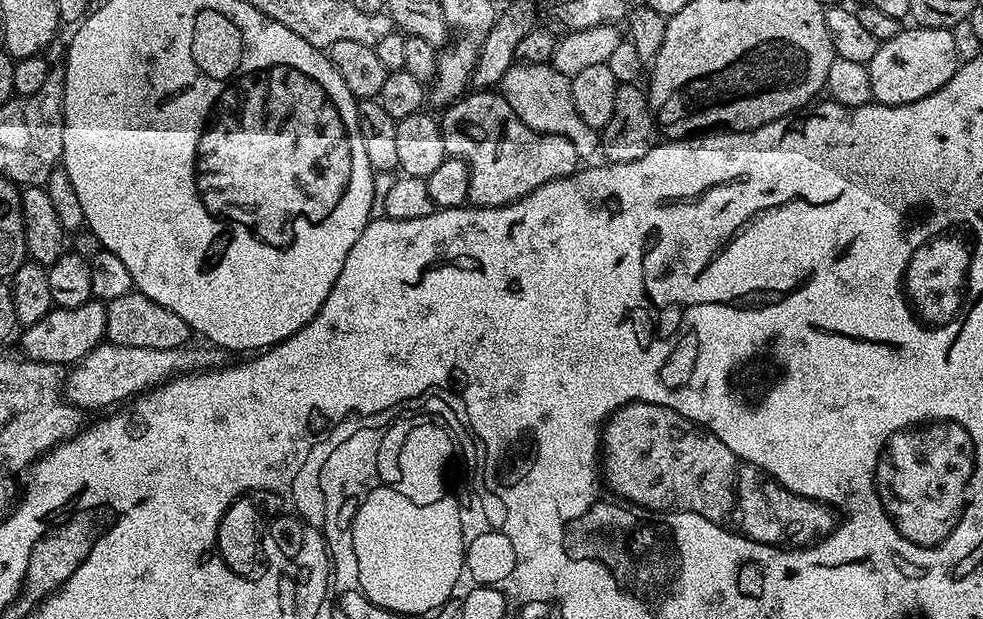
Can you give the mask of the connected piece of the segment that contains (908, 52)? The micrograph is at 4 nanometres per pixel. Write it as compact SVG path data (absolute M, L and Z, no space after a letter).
M908 26L894 38L883 41L868 65L872 98L878 104L909 104L934 94L956 73L958 57L952 30Z

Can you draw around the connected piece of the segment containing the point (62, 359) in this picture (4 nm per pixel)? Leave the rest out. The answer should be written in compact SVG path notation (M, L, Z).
M93 298L82 306L73 308L53 307L51 312L42 318L42 322L34 322L23 329L23 355L29 360L71 366L76 364L90 350L94 350L106 340L107 307L101 301Z

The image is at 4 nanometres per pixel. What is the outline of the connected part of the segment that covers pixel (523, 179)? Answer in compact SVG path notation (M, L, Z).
M469 91L443 112L439 121L448 156L466 162L470 170L469 205L497 208L512 204L546 182L576 175L581 167L582 158L570 138L535 132L510 110L510 102L499 91Z

